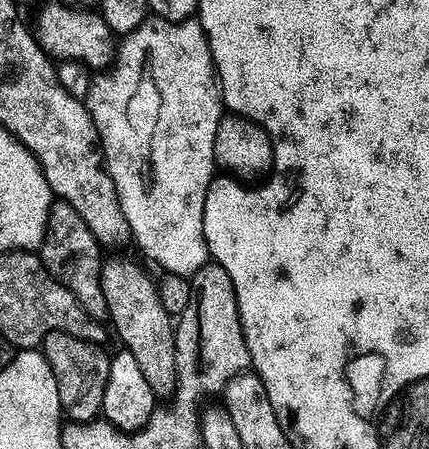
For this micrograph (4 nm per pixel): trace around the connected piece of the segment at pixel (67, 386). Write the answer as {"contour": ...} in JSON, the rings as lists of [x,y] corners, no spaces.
{"contour":[[[54,330],[45,336],[41,349],[45,360],[49,360],[49,368],[53,368],[59,405],[68,419],[85,422],[100,417],[105,400],[105,384],[109,384],[111,363],[108,351],[103,351],[103,348],[102,345],[73,336],[68,330]]]}

